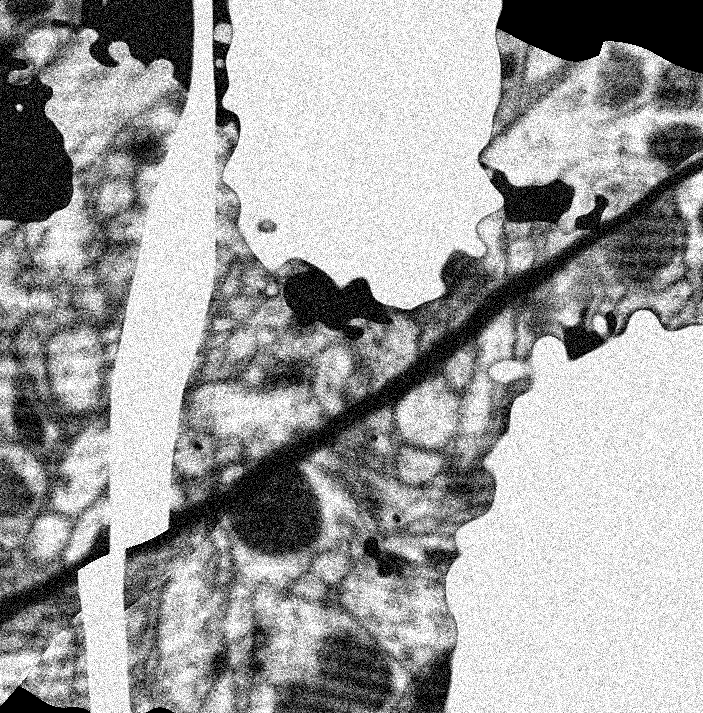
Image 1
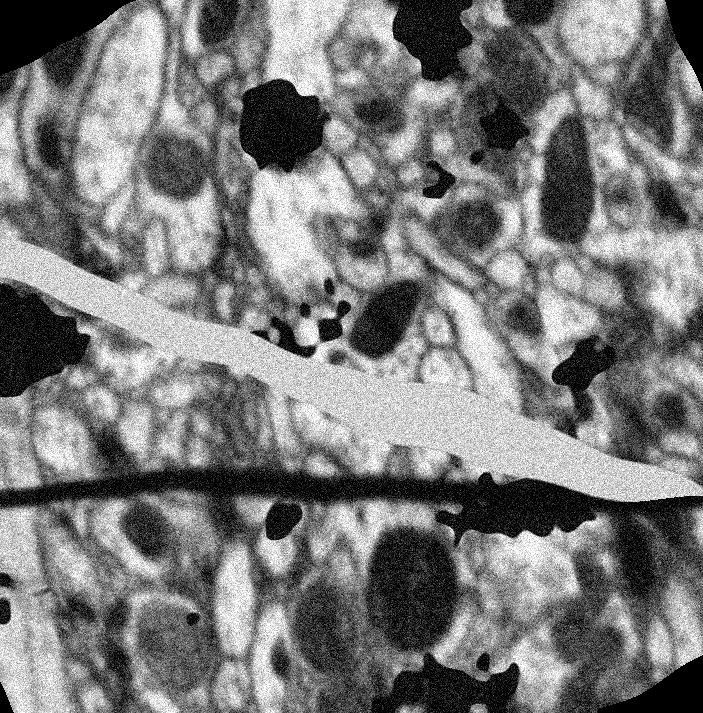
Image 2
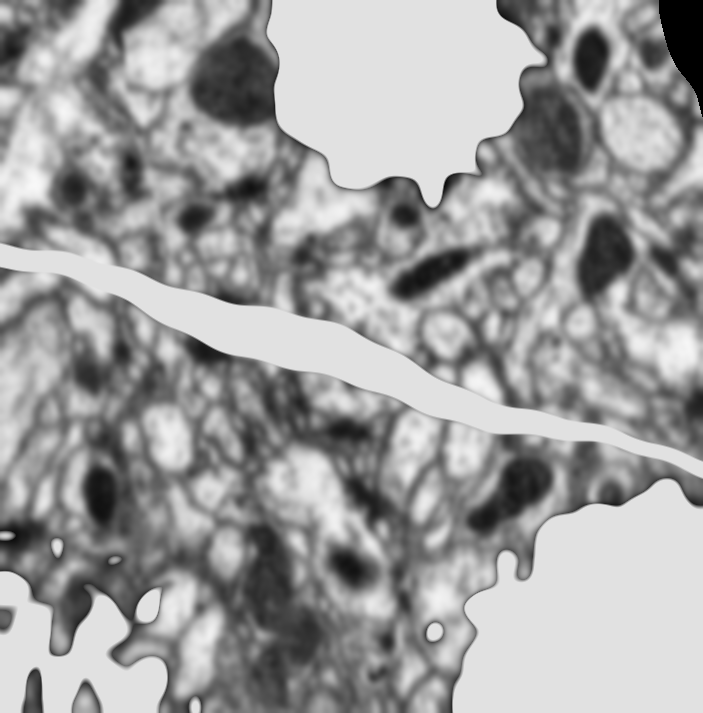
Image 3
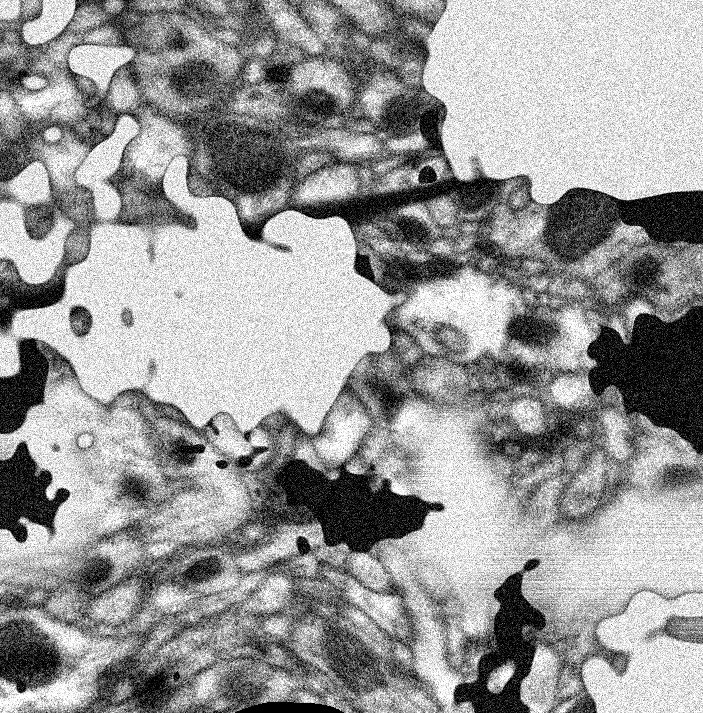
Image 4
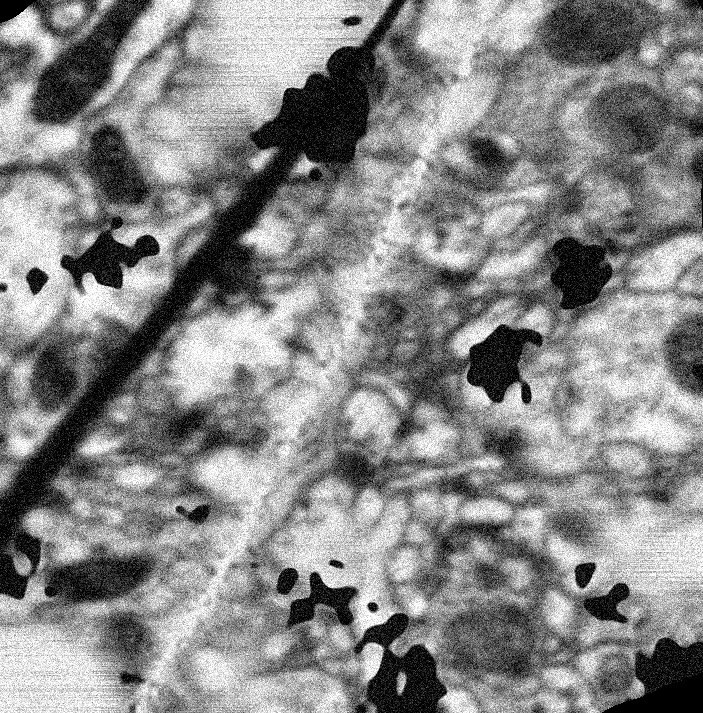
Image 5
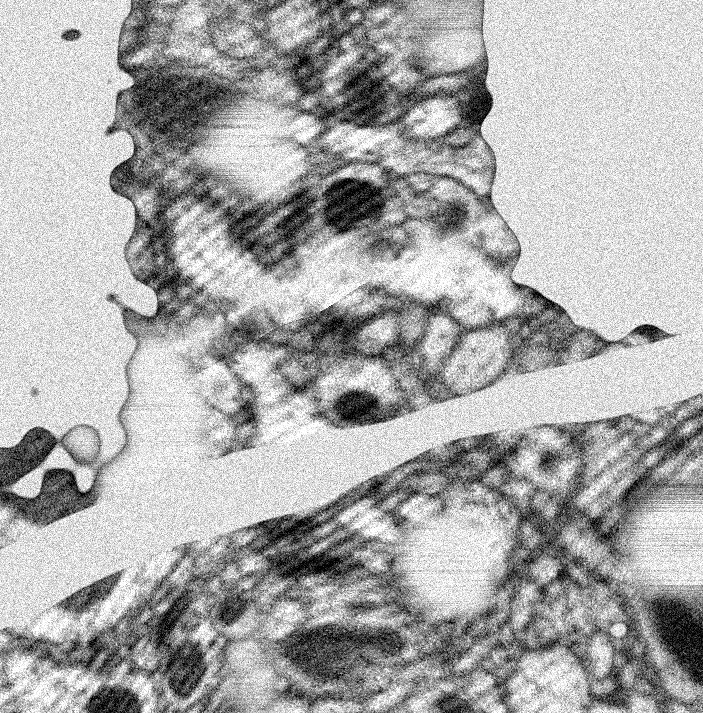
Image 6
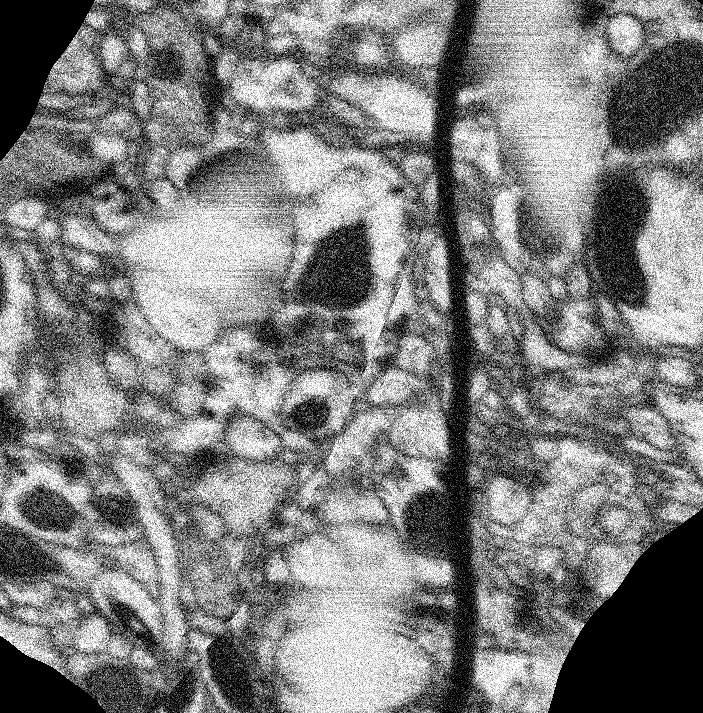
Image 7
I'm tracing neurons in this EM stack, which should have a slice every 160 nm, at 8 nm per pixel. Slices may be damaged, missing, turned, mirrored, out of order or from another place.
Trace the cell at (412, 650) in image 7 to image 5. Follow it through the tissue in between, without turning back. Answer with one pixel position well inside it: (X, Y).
(296, 710)

